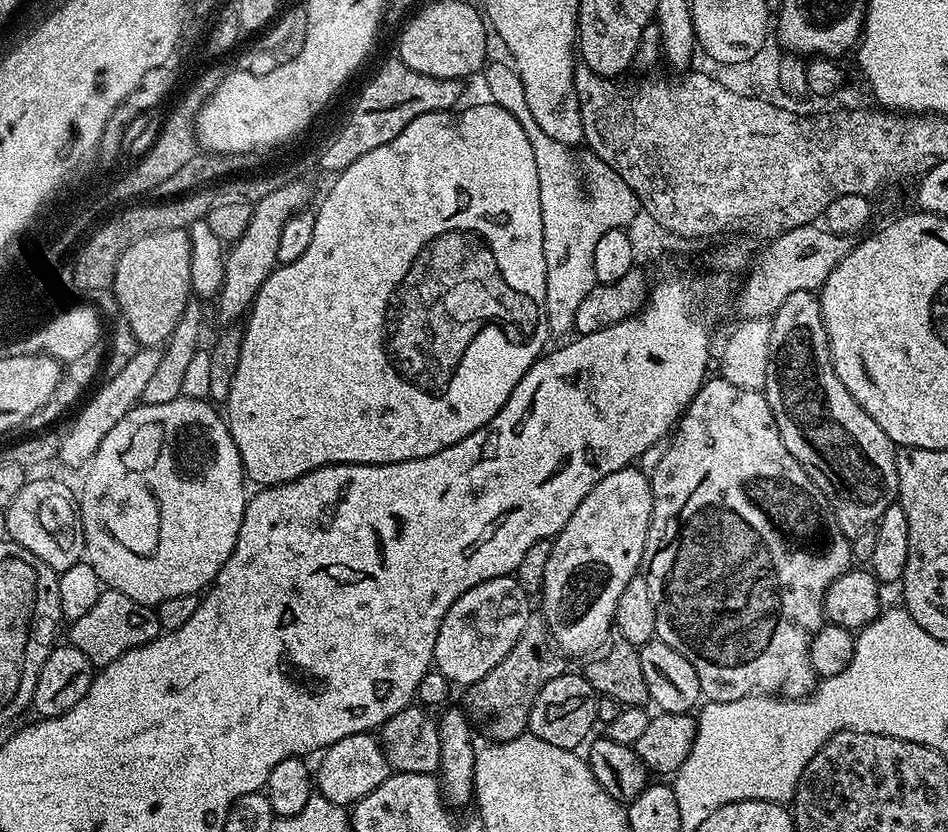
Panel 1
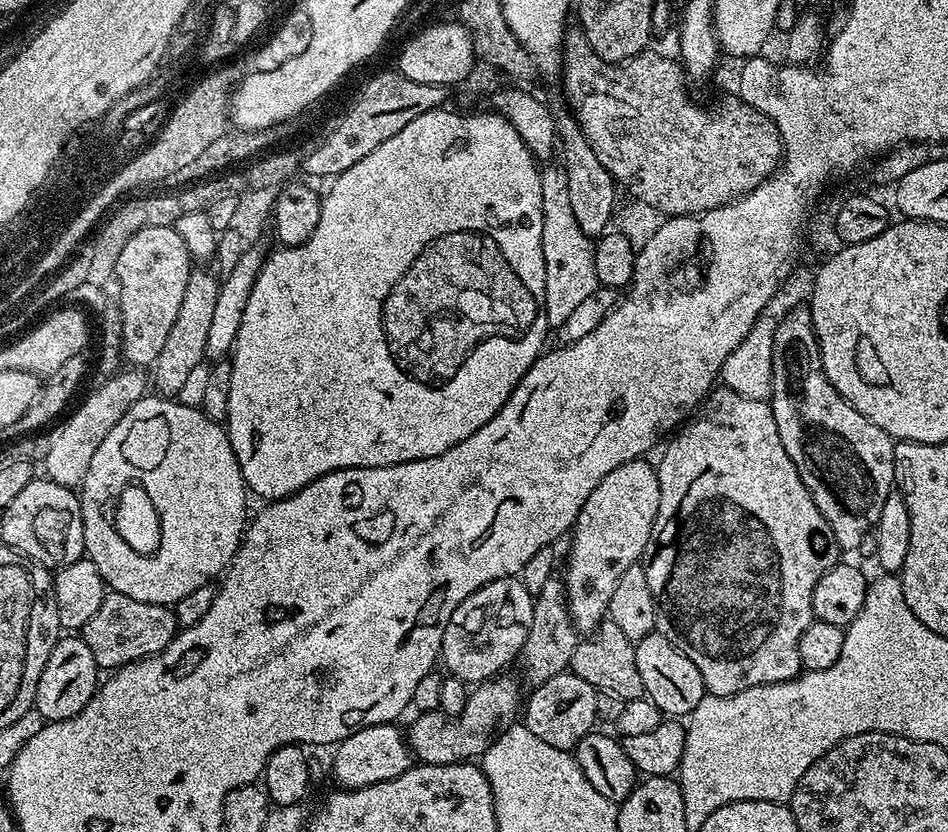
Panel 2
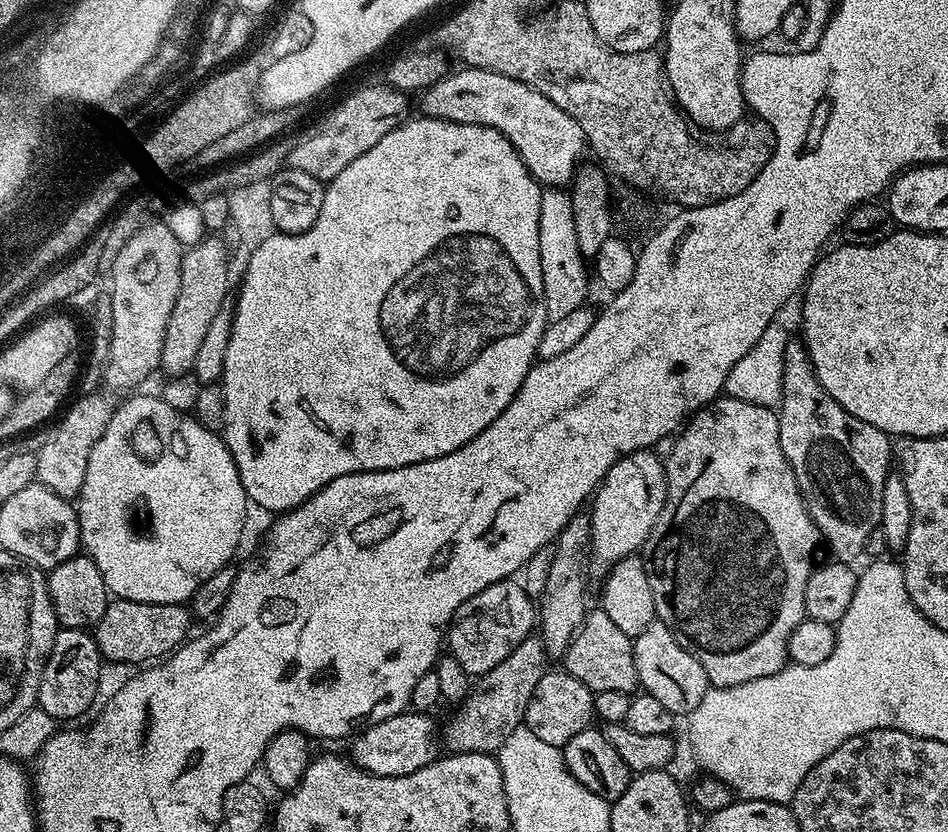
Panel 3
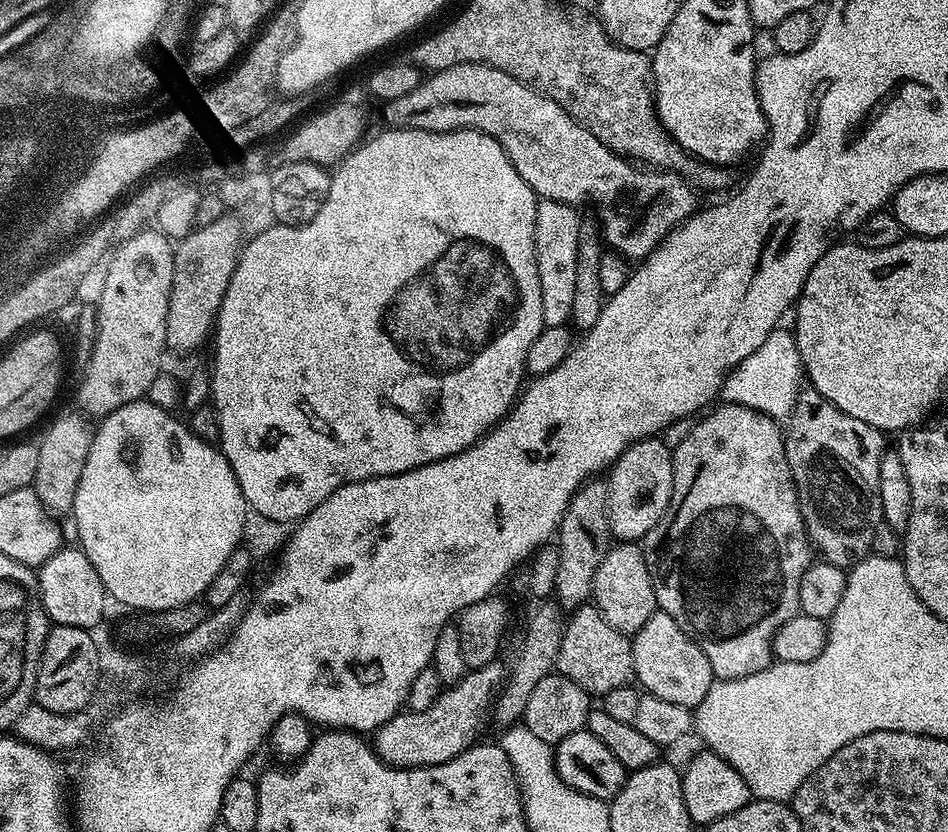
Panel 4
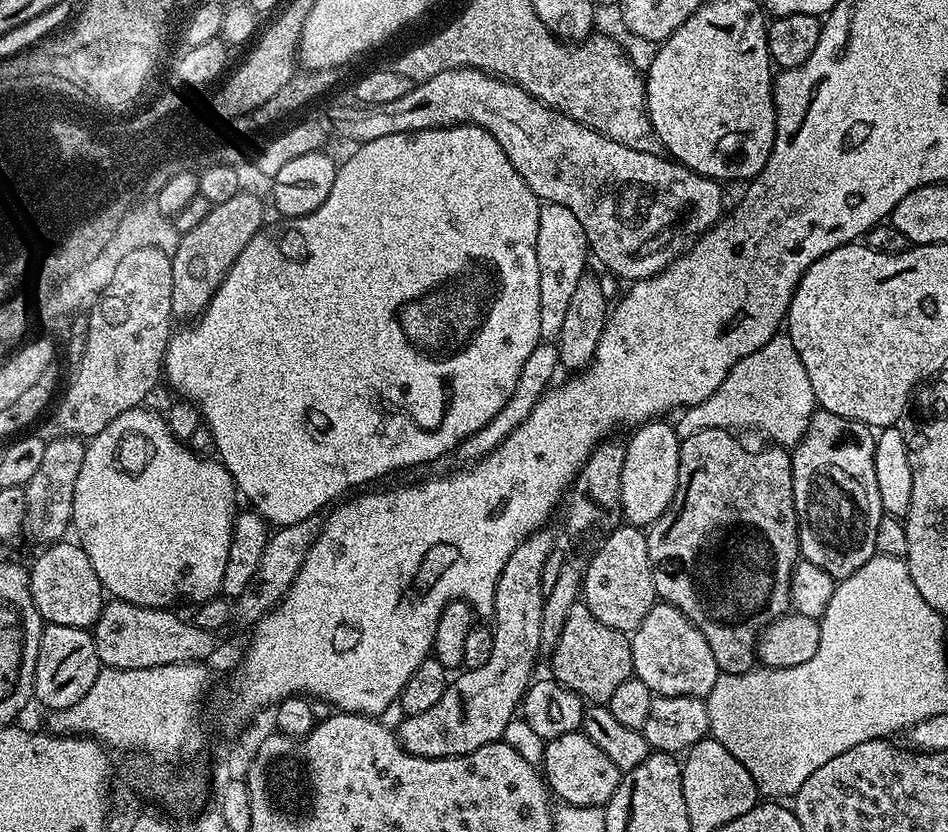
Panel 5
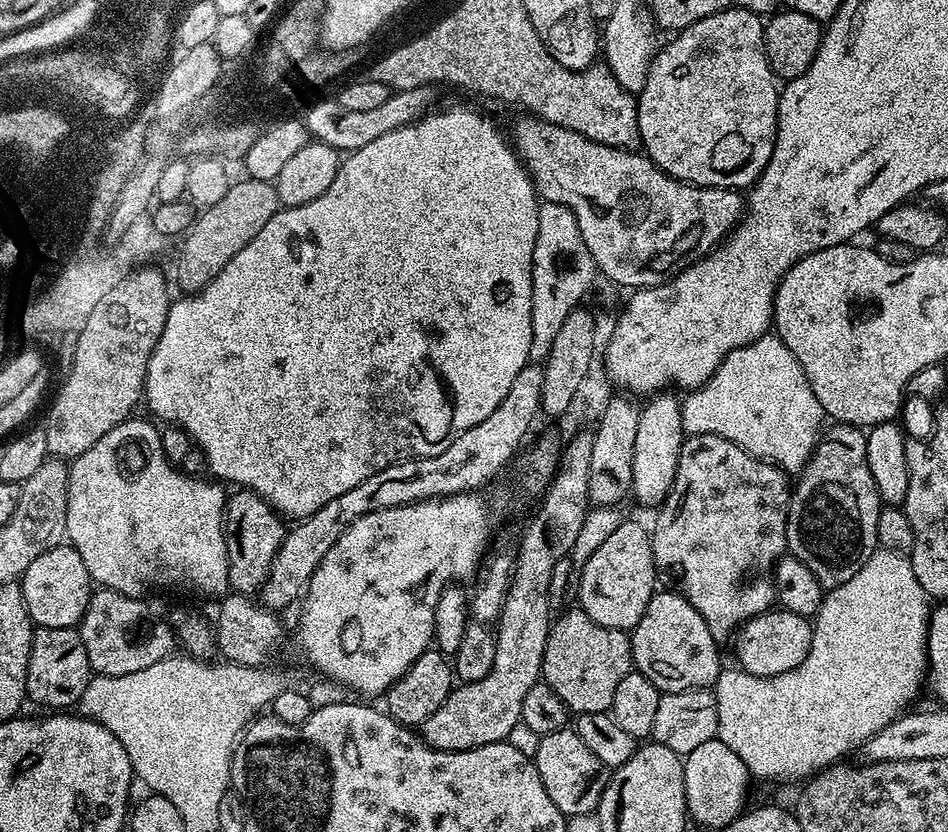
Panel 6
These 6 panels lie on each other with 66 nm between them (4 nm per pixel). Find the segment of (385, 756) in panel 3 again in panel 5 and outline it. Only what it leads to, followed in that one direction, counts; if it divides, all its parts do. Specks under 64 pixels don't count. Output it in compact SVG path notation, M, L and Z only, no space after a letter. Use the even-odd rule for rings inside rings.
M541 530L527 536L510 554L510 562L502 570L496 583L496 595L492 597L492 612L496 616L496 628L491 629L492 649L489 656L481 664L469 667L460 677L453 679L447 690L438 698L435 706L422 714L404 716L398 727L398 739L405 752L418 758L454 758L462 754L470 754L487 744L495 744L503 737L506 726L517 715L521 707L528 685L534 679L532 671L536 668L536 658L541 657L540 638L542 636L542 606L545 593L542 590L542 566L546 566L546 558L554 550L552 536L548 530Z

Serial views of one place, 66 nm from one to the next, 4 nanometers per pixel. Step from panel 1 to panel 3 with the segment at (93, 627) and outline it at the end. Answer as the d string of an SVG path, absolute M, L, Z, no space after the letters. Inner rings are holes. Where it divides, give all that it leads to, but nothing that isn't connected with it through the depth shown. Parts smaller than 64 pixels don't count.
M113 599L102 618L94 625L94 635L98 650L105 661L144 666L175 652L189 639L193 631L192 624L194 625L194 617L184 604L143 604Z

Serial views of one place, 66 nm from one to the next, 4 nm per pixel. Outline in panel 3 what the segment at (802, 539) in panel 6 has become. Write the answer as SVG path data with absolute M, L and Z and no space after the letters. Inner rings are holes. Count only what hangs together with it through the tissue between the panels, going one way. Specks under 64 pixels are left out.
M789 339L784 351L782 366L782 394L778 405L780 417L780 441L782 454L790 462L804 496L804 505L810 518L818 526L823 543L833 552L840 562L856 562L864 556L864 547L870 532L880 526L882 518L882 490L886 486L886 478L894 464L894 444L888 433L870 426L870 422L862 422L854 418L818 382L814 374L812 360L808 356L808 347L803 339Z

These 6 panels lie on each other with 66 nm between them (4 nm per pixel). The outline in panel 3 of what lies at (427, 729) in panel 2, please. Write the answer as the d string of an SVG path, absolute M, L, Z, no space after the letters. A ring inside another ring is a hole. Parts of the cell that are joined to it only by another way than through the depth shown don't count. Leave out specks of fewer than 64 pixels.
M531 634L513 652L494 666L492 670L475 681L468 697L459 705L460 710L448 724L448 733L443 733L442 744L449 753L486 752L499 753L502 742L524 724L526 706L530 706L530 694L544 677L550 657L539 635Z

